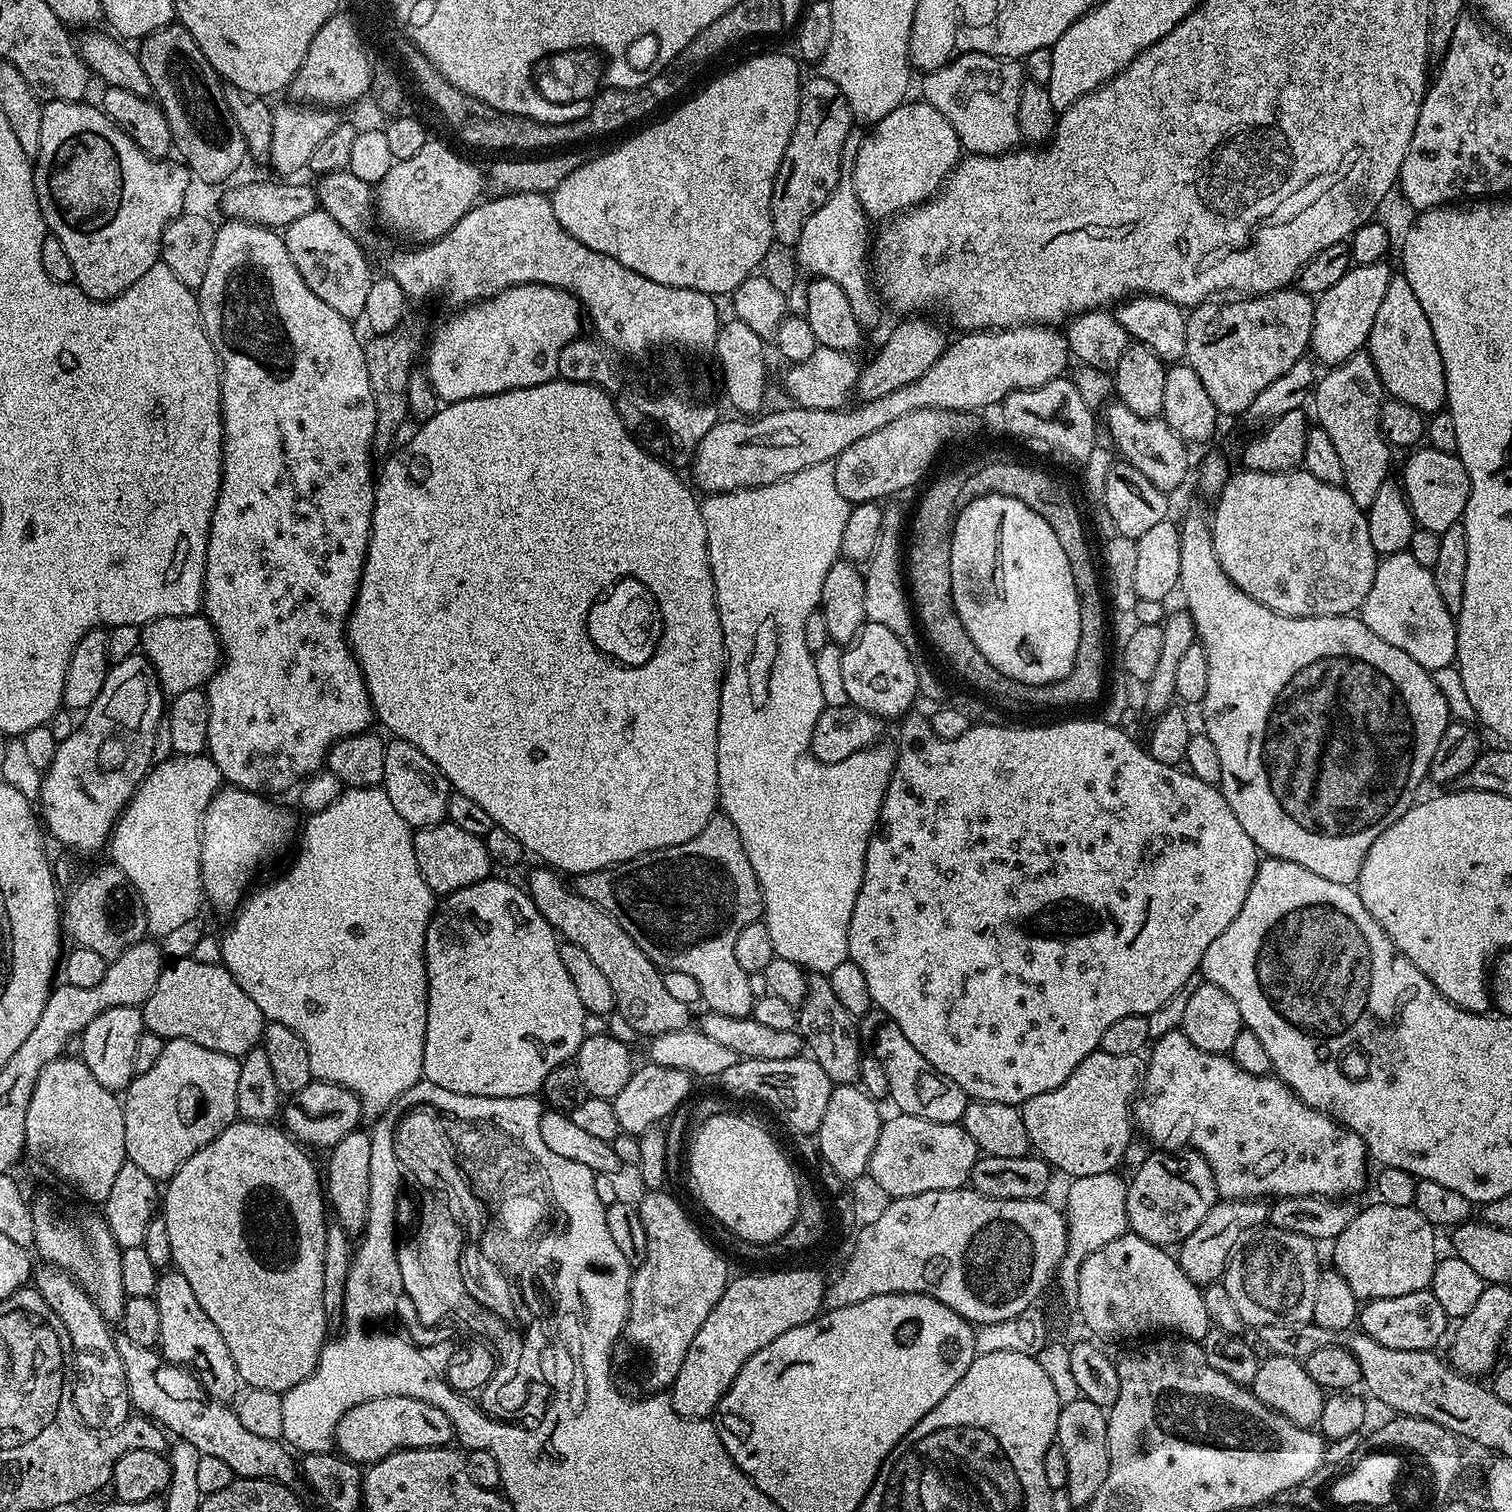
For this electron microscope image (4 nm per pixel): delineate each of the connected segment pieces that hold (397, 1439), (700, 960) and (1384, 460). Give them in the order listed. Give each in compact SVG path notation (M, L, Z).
M374 1396L361 1399L353 1408L346 1410L336 1423L334 1448L346 1460L357 1466L371 1466L403 1448L443 1448L453 1443L456 1427L450 1422L450 1414L430 1402L422 1402L413 1396Z
M717 814L706 822L706 826L690 842L678 846L659 848L653 852L643 852L638 858L621 864L611 864L609 868L585 872L575 877L574 887L581 896L590 898L602 910L606 910L622 926L630 938L661 969L682 970L690 974L700 987L700 999L711 1011L730 1014L730 1018L752 1015L754 991L753 977L734 958L734 941L738 930L750 922L761 919L764 899L760 893L760 883L756 880L754 866L746 858L742 838L738 838L738 826L730 818Z
M1364 350L1350 354L1350 358L1331 365L1325 372L1328 373L1317 379L1310 396L1311 403L1316 403L1315 423L1326 430L1330 442L1334 442L1342 461L1342 486L1356 505L1367 510L1378 494L1378 486L1389 479L1388 467L1394 453L1380 428L1380 406L1386 399L1384 384L1378 378L1372 357Z

